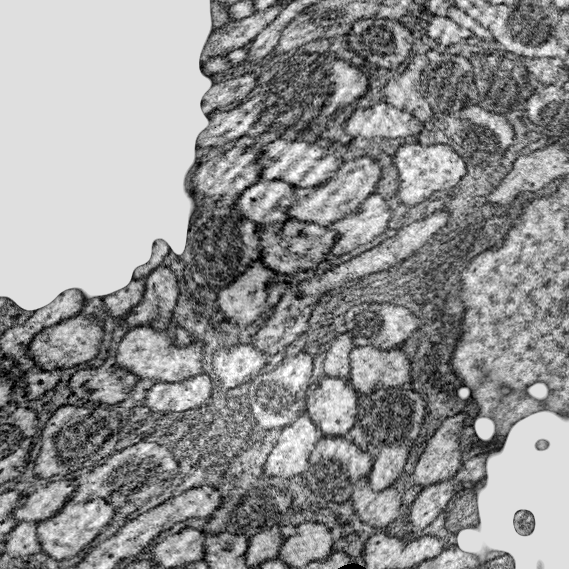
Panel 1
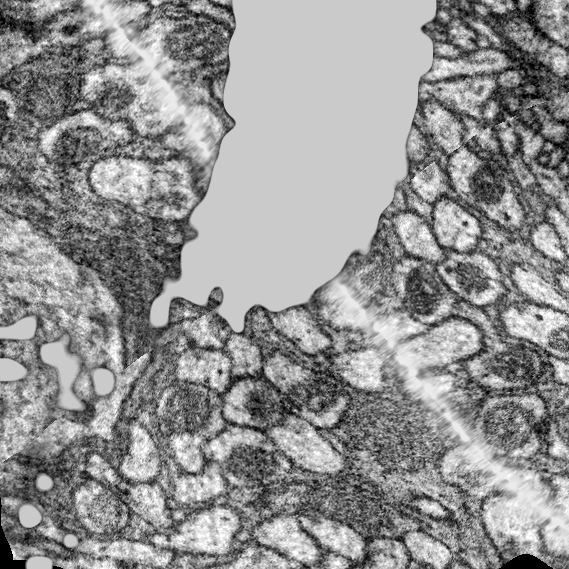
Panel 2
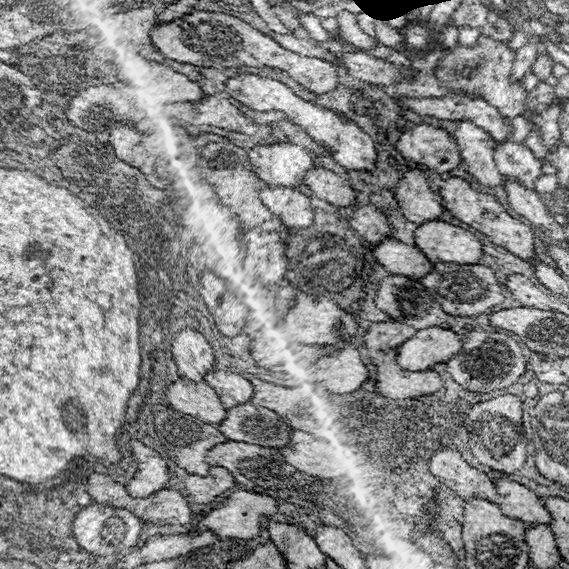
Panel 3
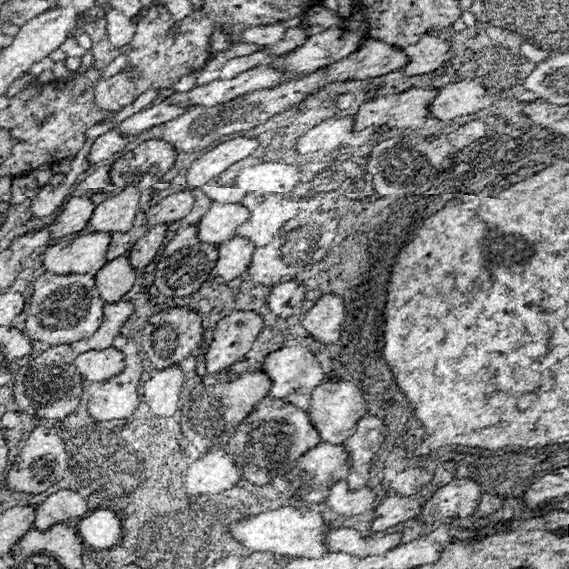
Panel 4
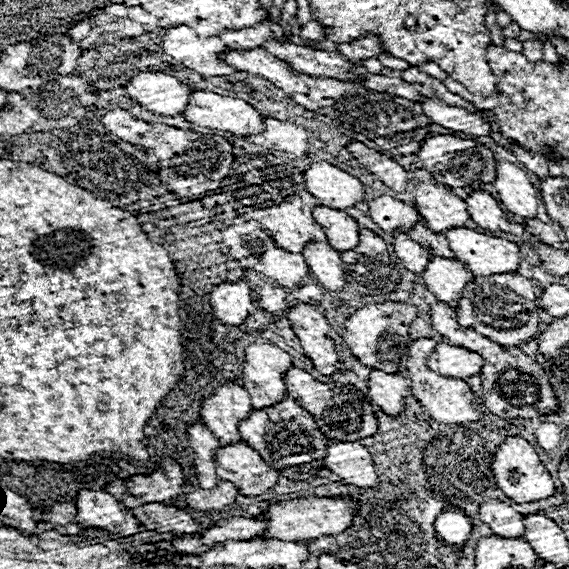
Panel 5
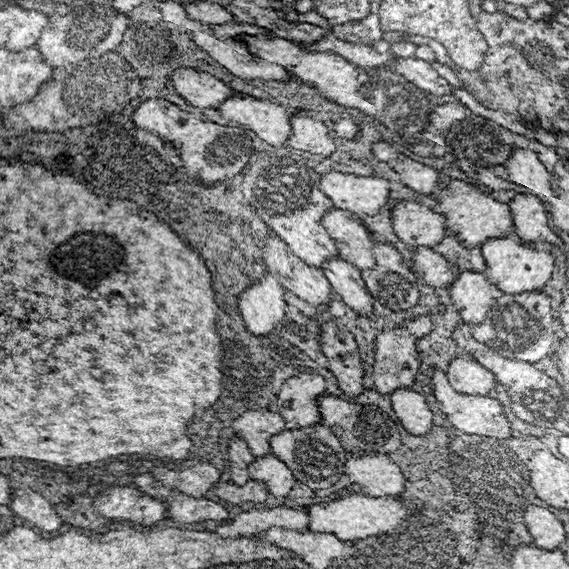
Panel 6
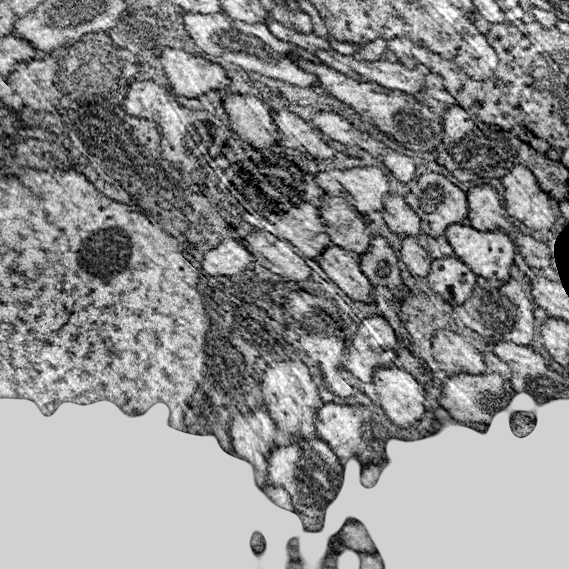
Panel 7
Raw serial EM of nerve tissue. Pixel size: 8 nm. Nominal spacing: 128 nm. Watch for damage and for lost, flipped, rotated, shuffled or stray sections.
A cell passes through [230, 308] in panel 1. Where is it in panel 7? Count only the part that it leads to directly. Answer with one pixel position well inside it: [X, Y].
[376, 345]

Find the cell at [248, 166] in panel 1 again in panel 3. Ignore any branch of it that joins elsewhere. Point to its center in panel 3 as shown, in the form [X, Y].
[329, 187]

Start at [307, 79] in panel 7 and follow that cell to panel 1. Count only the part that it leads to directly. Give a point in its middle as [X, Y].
[444, 32]

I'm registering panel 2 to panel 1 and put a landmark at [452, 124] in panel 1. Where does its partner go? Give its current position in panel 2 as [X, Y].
[99, 137]

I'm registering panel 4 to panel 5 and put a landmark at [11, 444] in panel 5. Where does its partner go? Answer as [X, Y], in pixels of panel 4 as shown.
[538, 433]

